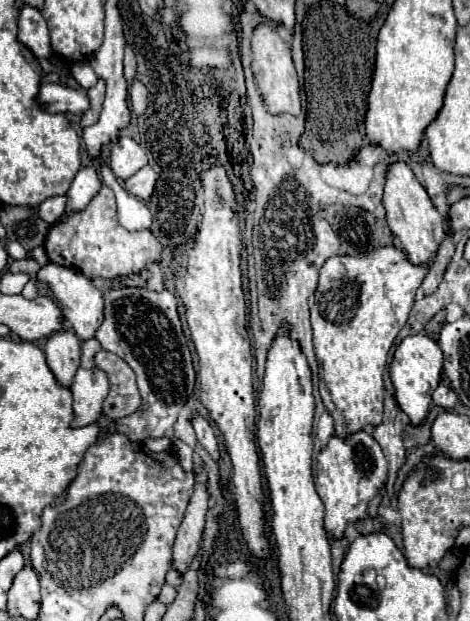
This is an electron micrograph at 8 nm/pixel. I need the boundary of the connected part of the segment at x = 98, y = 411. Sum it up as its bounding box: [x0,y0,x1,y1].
[71,339,111,427]

